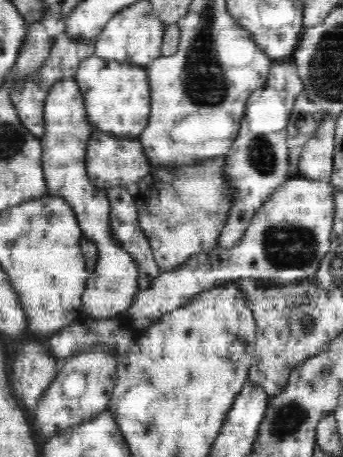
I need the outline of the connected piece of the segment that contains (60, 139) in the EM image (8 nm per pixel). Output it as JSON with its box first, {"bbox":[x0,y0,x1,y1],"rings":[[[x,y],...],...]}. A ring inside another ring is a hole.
{"bbox":[40,78,141,319],"rings":[[[69,78],[57,82],[52,88],[49,96],[44,103],[44,134],[40,137],[42,147],[42,167],[48,195],[61,196],[72,206],[76,212],[76,218],[82,234],[97,246],[98,259],[95,271],[89,274],[85,292],[82,296],[81,308],[85,313],[96,319],[109,319],[110,317],[122,318],[123,313],[133,305],[133,299],[137,299],[137,293],[141,293],[138,286],[140,274],[138,265],[133,256],[125,251],[112,235],[110,227],[110,201],[106,196],[105,190],[97,187],[89,179],[86,172],[85,158],[86,147],[93,127],[86,116],[86,107],[75,79]]]}

